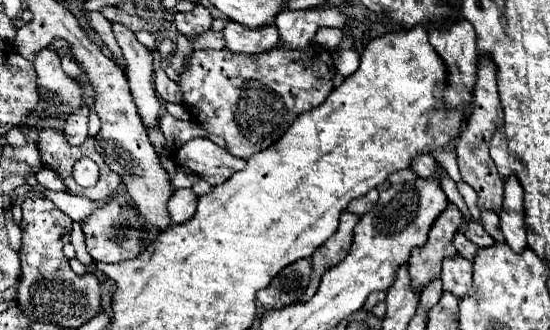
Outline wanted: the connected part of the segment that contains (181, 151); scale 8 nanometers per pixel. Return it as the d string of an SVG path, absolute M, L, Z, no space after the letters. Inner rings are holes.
M204 137L180 145L176 149L176 163L206 179L210 185L220 185L236 171L246 167L246 161L232 157L226 149Z

